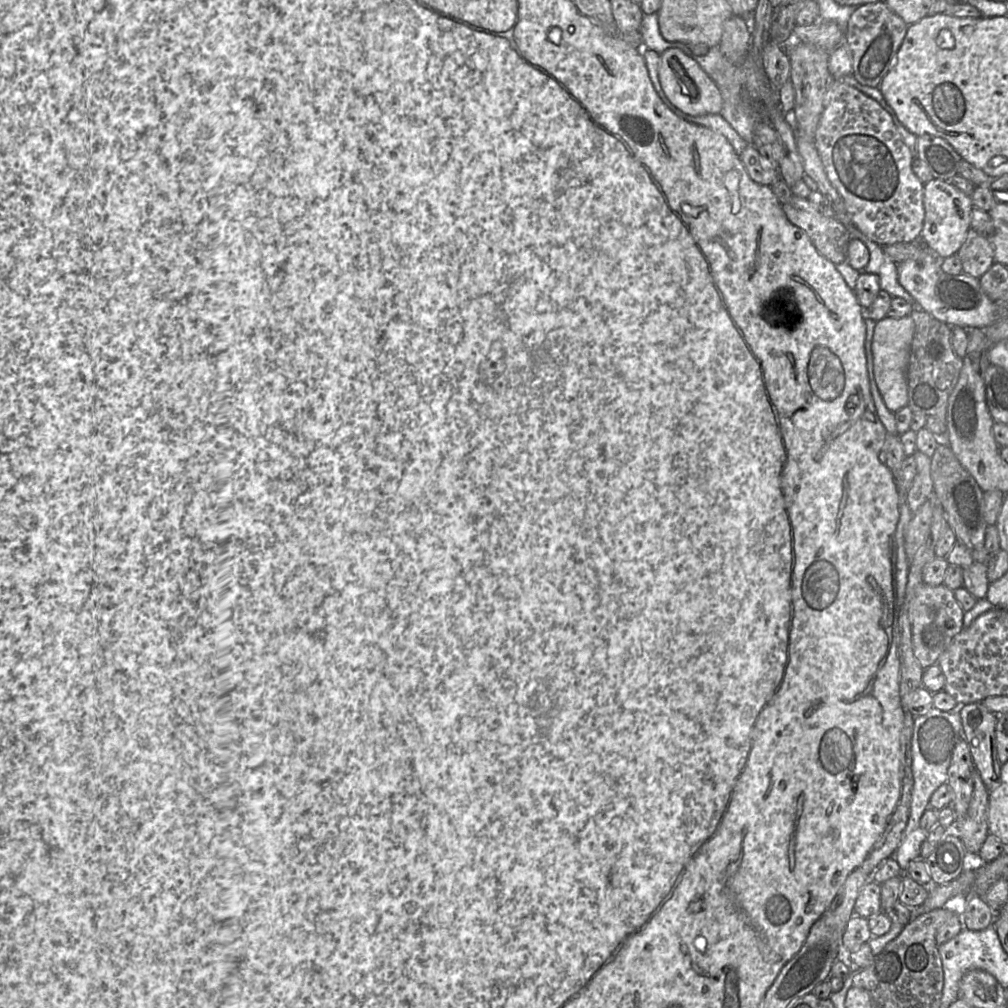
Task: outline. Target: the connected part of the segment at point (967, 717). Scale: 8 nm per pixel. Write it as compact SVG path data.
M980 702L961 705L958 715L975 768L990 792L999 785L1001 773L995 736L997 715Z

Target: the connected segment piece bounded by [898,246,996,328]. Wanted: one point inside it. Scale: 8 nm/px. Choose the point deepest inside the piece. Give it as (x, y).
(958, 300)

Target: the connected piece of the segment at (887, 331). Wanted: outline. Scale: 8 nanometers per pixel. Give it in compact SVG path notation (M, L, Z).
M911 315L885 317L877 322L874 330L872 354L875 380L886 407L894 414L908 405L907 368L914 332L915 323Z

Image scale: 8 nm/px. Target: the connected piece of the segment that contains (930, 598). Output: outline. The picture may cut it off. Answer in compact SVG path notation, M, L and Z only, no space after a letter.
M922 583L917 588L909 605L909 616L913 631L913 652L923 669L936 664L952 639L963 630L964 613L954 591L945 584L929 586Z

